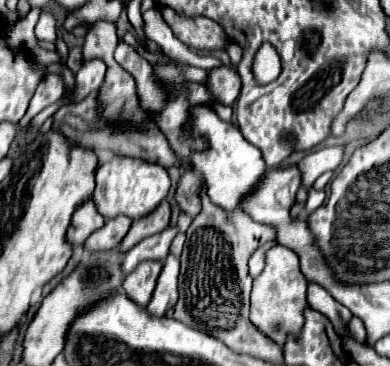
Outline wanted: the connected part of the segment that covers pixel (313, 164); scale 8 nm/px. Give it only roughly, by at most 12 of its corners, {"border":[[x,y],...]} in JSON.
{"border":[[344,145],[306,155],[298,167],[302,185],[312,187],[318,175],[334,171]]}

